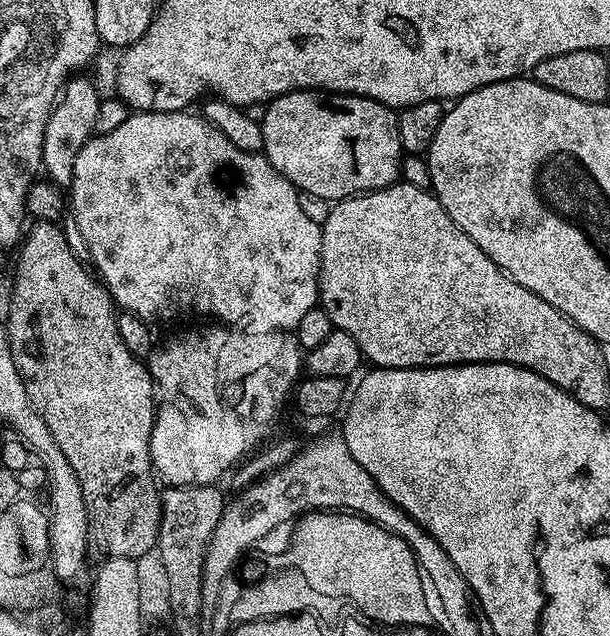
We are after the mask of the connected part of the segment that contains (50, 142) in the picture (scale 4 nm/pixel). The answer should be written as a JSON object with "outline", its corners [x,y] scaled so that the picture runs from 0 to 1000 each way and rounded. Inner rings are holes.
{"outline":[[[121,118],[102,135],[89,173],[82,178],[79,193],[72,200],[72,225],[69,226],[69,264],[84,286],[113,288],[118,281],[118,263],[125,256],[125,244],[131,244],[131,231],[156,214],[161,197],[161,178],[154,173],[154,157],[161,146],[141,118]]]}

